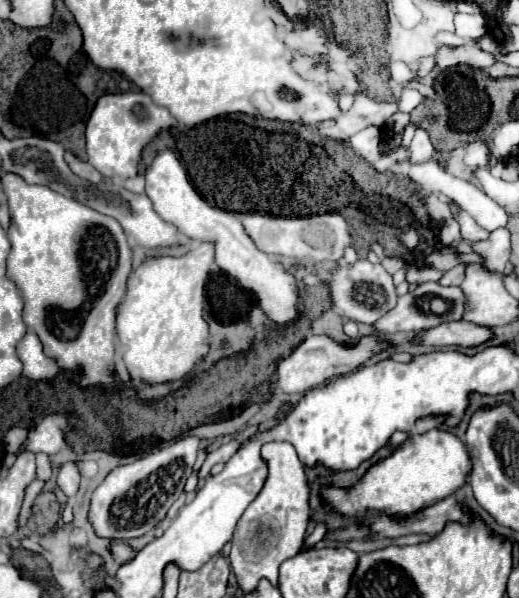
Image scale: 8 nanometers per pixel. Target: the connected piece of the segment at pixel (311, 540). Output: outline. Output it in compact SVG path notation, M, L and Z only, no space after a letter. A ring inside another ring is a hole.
M321 522L316 526L314 531L305 539L301 551L305 552L308 547L312 548L315 544L323 540L325 533L326 533L326 525L325 523Z

